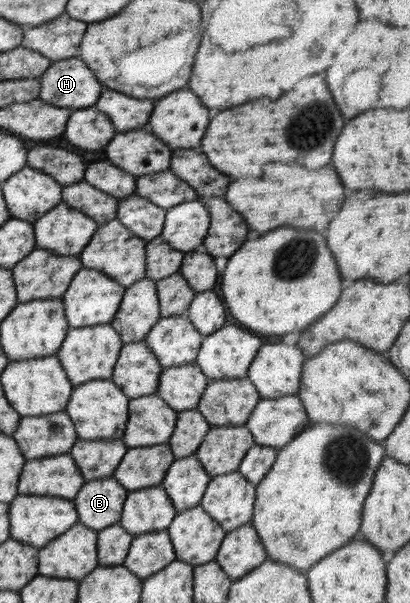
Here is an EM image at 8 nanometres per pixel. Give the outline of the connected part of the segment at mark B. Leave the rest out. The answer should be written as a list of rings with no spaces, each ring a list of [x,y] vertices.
[[[115,476],[85,482],[74,500],[79,522],[97,531],[119,523],[129,493]]]

